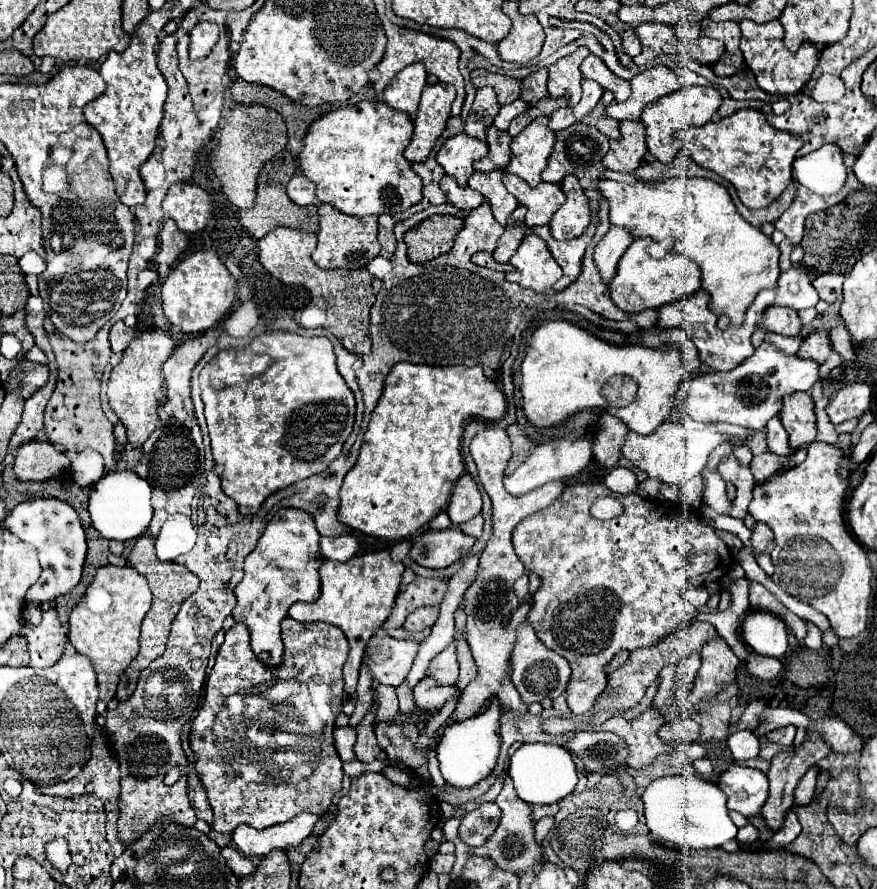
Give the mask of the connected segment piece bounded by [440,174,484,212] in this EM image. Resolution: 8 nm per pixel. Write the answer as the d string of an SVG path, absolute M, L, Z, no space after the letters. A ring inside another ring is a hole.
M448 174L442 178L440 186L442 186L442 192L446 194L448 202L454 204L460 210L468 212L470 208L474 210L474 208L478 208L484 202L484 196L480 192L474 192L470 188L460 188L458 182L454 182L454 178L450 178Z

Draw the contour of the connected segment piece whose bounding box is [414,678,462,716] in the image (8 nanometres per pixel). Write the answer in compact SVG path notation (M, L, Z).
M432 678L420 680L420 684L414 688L414 702L428 716L440 712L446 702L458 700L460 696L462 692L456 686L436 686Z

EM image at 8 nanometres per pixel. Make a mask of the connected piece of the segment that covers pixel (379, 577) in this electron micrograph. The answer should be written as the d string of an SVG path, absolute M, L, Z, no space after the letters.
M388 550L370 552L354 556L348 562L334 562L326 560L320 568L320 580L322 580L322 594L314 604L298 602L290 608L290 618L298 622L316 622L324 620L328 624L338 626L344 636L350 642L350 654L344 666L344 706L342 712L350 716L354 712L356 704L356 682L358 682L358 670L362 664L362 654L366 648L366 642L372 638L374 630L384 624L384 620L390 616L390 610L394 606L396 594L400 590L400 580L404 574L404 564L394 562L390 558Z

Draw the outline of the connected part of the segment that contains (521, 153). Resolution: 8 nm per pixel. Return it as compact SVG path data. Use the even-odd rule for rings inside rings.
M538 116L512 140L512 160L506 166L508 172L526 180L532 188L540 184L540 174L548 164L554 148L554 132L548 130L548 118Z

